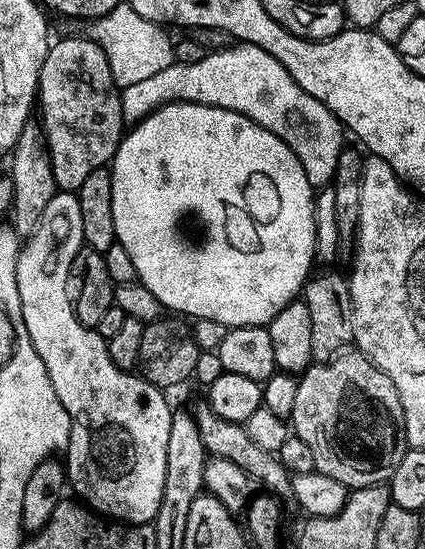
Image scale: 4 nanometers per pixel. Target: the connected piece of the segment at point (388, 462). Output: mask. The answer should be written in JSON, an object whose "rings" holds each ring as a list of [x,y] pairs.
{"rings":[[[343,352],[330,359],[329,362],[314,362],[301,371],[298,378],[298,387],[296,388],[296,405],[292,407],[288,422],[292,427],[293,437],[304,440],[312,452],[315,471],[324,476],[332,476],[332,480],[340,480],[348,488],[357,488],[360,486],[377,486],[379,484],[389,483],[392,472],[396,472],[396,464],[405,456],[408,449],[406,445],[406,433],[404,432],[404,416],[402,415],[402,405],[400,396],[396,392],[396,384],[388,380],[388,376],[376,364],[372,364],[361,352]]]}

